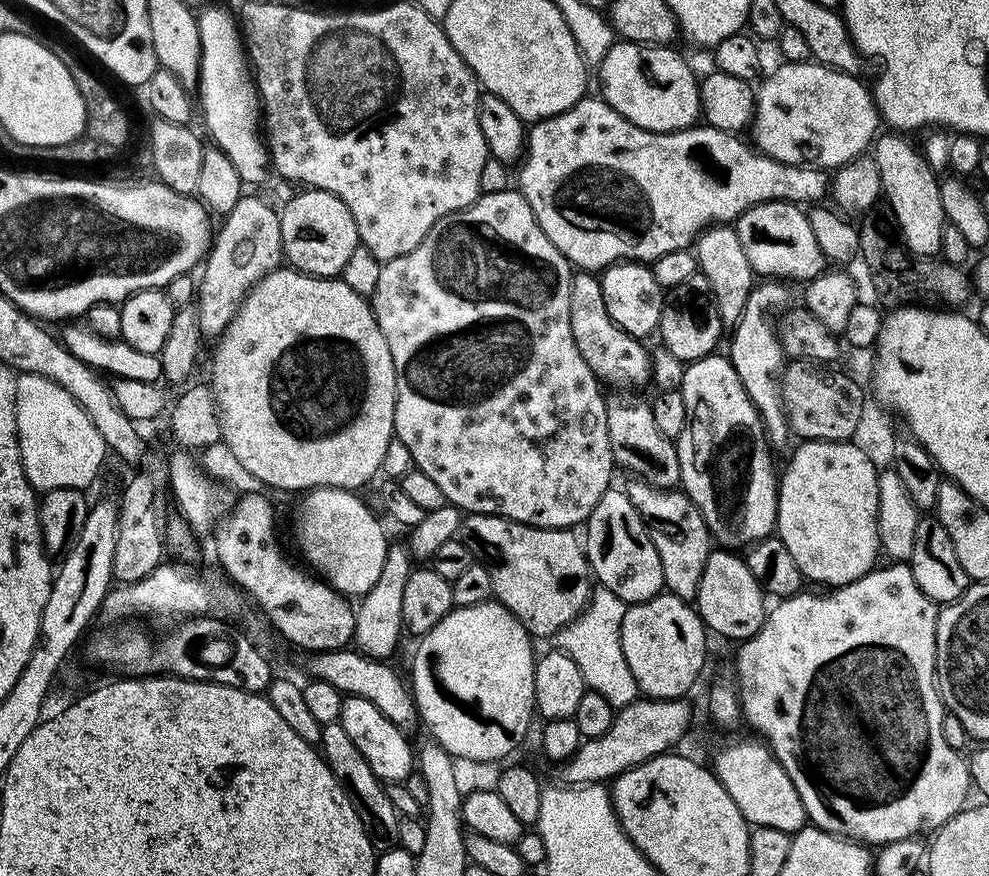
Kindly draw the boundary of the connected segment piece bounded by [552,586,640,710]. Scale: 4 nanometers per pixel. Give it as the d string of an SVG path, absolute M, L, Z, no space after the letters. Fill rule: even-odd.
M595 587L579 618L552 637L553 645L577 663L585 685L591 691L602 694L616 710L624 708L640 694L630 666L626 666L626 656L622 653L621 628L626 608L624 600L609 588Z

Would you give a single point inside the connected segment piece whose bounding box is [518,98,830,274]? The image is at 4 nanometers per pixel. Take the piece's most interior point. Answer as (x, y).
(604, 191)

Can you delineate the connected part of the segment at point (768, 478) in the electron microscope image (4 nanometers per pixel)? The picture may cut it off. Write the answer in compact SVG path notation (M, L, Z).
M720 355L691 361L684 369L678 390L682 398L686 398L688 425L686 430L682 430L679 440L675 441L680 467L679 487L691 498L694 506L698 506L709 536L721 549L744 550L769 539L776 531L778 468L772 465L772 448L764 433L765 417L748 397L748 391L742 386L731 359Z

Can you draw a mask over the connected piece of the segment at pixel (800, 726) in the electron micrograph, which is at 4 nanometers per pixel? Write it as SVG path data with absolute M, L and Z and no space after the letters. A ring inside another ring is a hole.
M904 562L889 563L889 568L877 566L872 571L867 572L862 578L858 578L849 584L841 584L833 587L825 596L815 596L812 592L801 590L795 596L785 596L779 602L767 609L764 617L764 625L758 630L758 634L754 634L749 640L743 641L739 645L740 648L736 652L736 672L734 671L734 679L736 687L740 693L740 710L742 713L742 720L745 725L749 724L756 733L762 737L763 743L768 745L768 748L778 758L778 762L782 766L782 770L786 770L786 774L790 774L790 782L794 782L794 790L798 790L798 798L802 798L802 806L806 810L808 820L811 821L815 827L820 828L824 832L832 832L835 836L842 836L850 840L857 841L865 846L883 846L890 842L898 842L907 836L916 836L920 834L923 828L932 828L931 830L939 830L950 818L954 818L959 812L964 811L968 800L968 788L973 787L972 773L970 771L970 764L967 759L964 760L959 751L951 748L946 742L945 736L942 735L942 718L946 715L946 709L943 700L940 699L940 691L936 688L936 617L938 615L937 605L932 603L930 598L926 598L926 594L922 594L922 590L918 590L918 582L914 582L914 574L911 567Z

